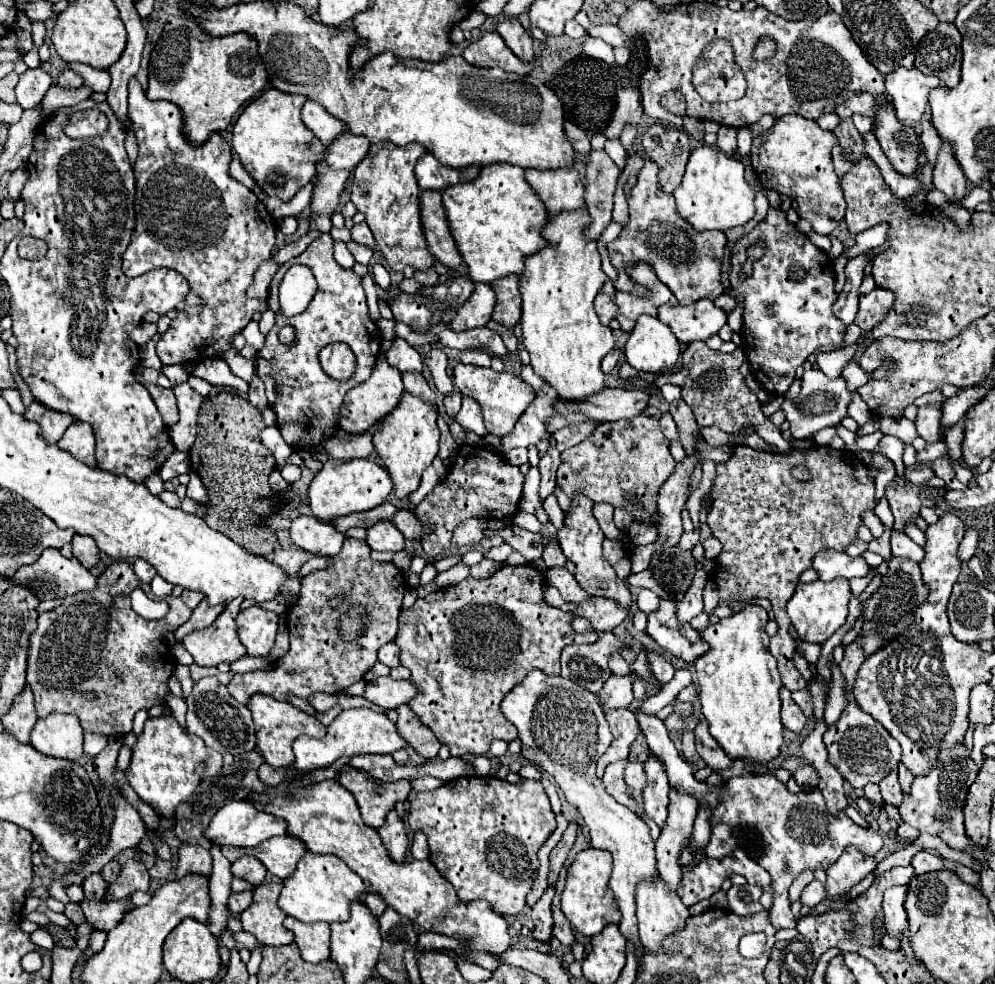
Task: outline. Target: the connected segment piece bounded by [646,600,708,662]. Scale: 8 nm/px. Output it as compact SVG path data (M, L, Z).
M660 600L660 608L654 614L648 614L646 632L672 656L682 658L684 662L694 662L708 650L708 644L700 640L690 624L680 624L676 616L674 600Z

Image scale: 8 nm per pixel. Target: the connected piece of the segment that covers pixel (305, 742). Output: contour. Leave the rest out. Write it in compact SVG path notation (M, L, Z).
M352 708L352 710L342 710L340 716L326 726L328 734L324 738L310 738L302 736L294 742L294 768L300 772L310 772L318 768L328 768L332 766L338 758L342 756L356 756L356 754L392 754L400 748L406 748L406 740L398 734L396 724L380 712L374 712L370 708Z

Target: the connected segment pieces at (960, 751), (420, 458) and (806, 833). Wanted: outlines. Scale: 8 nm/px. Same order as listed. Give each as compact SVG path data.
M964 744L954 750L942 750L934 770L928 776L914 778L910 796L904 798L904 802L898 808L902 818L916 830L942 838L950 848L966 852L974 860L974 854L970 854L970 846L974 846L974 842L970 842L970 838L964 832L962 808L966 802L966 792L968 792L970 784L974 782L976 774L978 774L978 768L972 762L970 754L966 752Z
M404 392L390 418L384 420L386 426L374 434L374 450L394 482L396 498L408 498L414 490L418 490L422 472L432 464L438 454L440 430L436 424L436 416L438 410L432 404Z
M636 708L634 714L652 754L666 766L670 786L682 794L694 796L700 808L708 808L712 812L710 826L716 826L720 822L728 824L732 830L738 826L750 826L762 834L764 850L758 858L758 864L770 872L772 886L776 890L774 904L770 908L770 922L776 930L796 928L796 918L790 912L790 902L786 902L788 888L796 876L800 876L804 870L826 870L840 858L842 850L846 850L848 846L858 848L866 856L874 856L882 848L882 836L874 828L860 828L844 812L830 814L824 804L826 800L822 798L822 792L818 788L804 788L798 794L792 794L772 774L748 774L730 778L722 786L708 786L706 782L698 782L690 764L680 756L674 742L670 740L664 722L656 716L642 714L640 708Z

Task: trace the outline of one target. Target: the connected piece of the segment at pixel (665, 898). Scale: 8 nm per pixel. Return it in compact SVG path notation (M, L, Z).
M660 878L654 884L640 882L636 898L640 940L648 952L662 952L666 938L686 928L690 912L676 894L666 890L666 884Z

